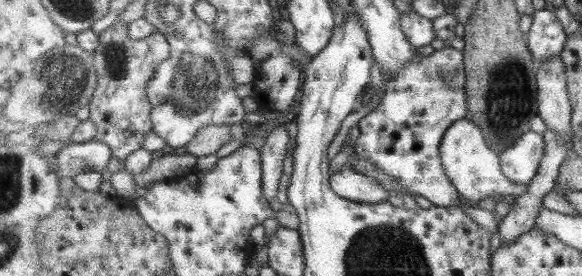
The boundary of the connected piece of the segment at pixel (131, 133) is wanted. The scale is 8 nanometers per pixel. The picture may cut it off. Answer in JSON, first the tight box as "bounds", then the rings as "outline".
{"bounds":[89,19,171,162],"outline":[[[117,19],[99,34],[99,45],[94,52],[99,80],[89,106],[90,119],[97,126],[96,140],[106,143],[112,148],[114,157],[123,162],[136,150],[142,150],[146,137],[154,132],[149,83],[154,80],[158,65],[171,55],[171,46],[164,33],[156,32],[138,40],[130,36],[129,25]]]}

